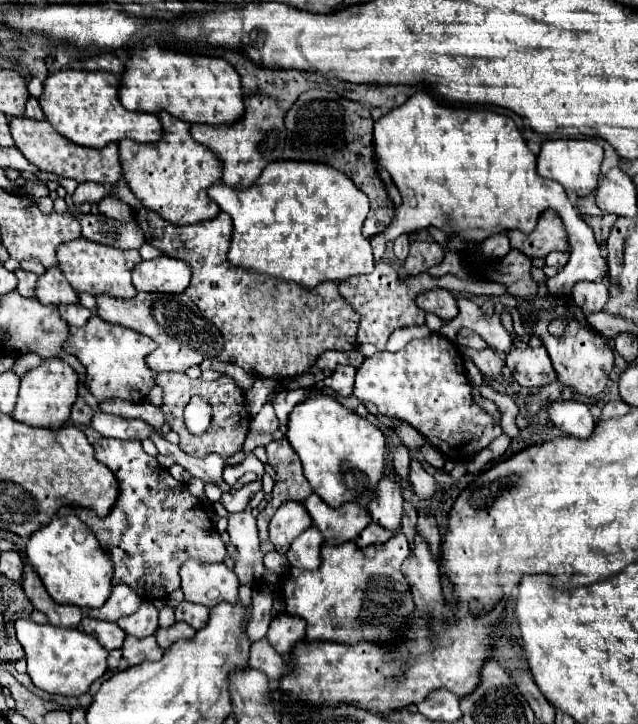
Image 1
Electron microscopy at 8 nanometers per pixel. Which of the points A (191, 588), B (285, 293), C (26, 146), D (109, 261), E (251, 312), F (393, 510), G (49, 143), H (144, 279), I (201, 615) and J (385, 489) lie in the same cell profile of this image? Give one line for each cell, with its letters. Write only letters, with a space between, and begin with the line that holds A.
A
B E
C G
D
F J
H
I

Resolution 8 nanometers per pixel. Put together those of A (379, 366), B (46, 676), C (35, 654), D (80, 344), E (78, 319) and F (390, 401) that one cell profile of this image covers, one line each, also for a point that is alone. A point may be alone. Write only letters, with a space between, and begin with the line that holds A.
A F
B C
D
E

